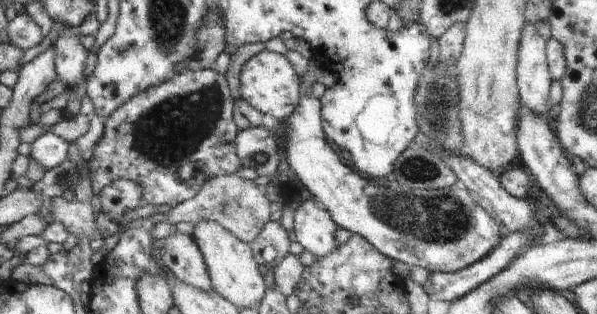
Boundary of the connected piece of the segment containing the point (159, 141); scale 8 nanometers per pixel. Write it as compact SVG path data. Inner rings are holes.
M213 68L208 70L184 70L174 74L157 86L149 87L131 97L110 114L104 122L104 133L93 147L89 157L94 173L91 177L93 198L89 201L100 223L102 234L107 238L118 235L119 225L111 220L103 209L98 207L100 186L110 185L114 180L132 179L141 189L142 203L145 205L168 205L176 207L198 195L203 185L216 175L236 174L242 167L235 150L235 137L239 128L234 122L234 105L225 75L218 75ZM181 165L195 165L193 178L184 181L178 174Z

